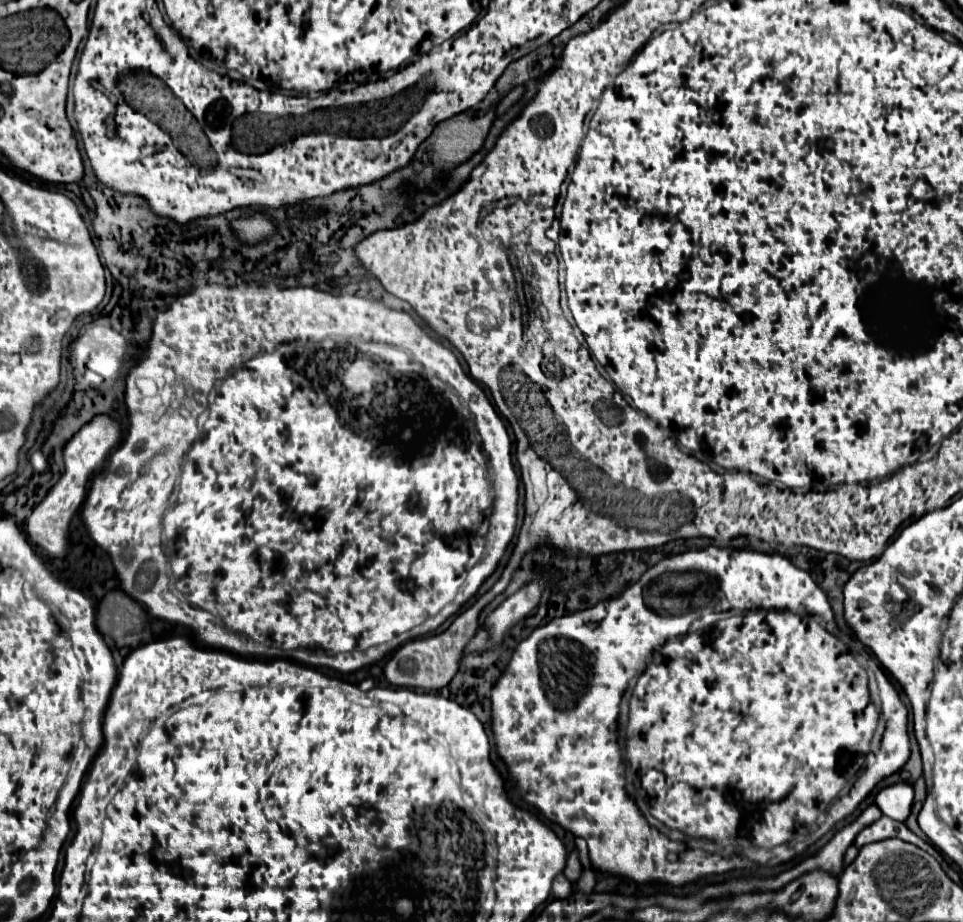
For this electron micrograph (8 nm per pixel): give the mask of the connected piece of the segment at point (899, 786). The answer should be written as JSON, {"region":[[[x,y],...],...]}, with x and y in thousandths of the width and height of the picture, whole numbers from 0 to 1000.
{"region":[[[928,849],[912,858],[910,873],[914,880],[930,890],[941,890],[949,867],[949,856],[943,849]]]}

